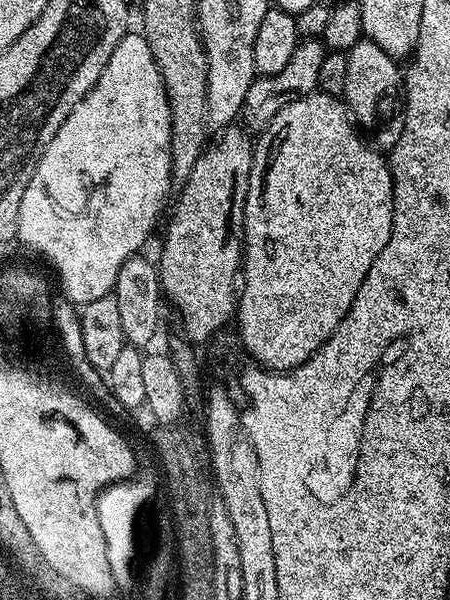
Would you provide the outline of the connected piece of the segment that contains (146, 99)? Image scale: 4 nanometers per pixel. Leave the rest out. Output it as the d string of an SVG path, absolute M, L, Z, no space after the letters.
M143 34L124 35L122 41L118 41L117 47L114 48L114 53L110 53L110 61L106 61L106 69L102 69L102 77L98 77L94 89L90 89L90 93L86 93L86 97L82 97L82 101L78 101L78 105L74 105L70 117L66 117L66 121L62 121L62 125L58 129L58 133L54 133L50 145L46 145L38 165L34 169L34 177L30 177L30 185L26 189L26 193L22 193L22 205L18 205L16 233L19 242L21 244L24 242L30 250L45 255L52 262L53 269L60 274L60 283L64 286L65 293L77 305L98 301L98 297L109 294L113 290L122 263L141 250L139 247L147 241L148 234L155 229L156 218L159 217L164 202L166 202L165 207L169 202L168 191L173 190L171 144L172 118L170 117L168 94L164 88L162 73L154 59L154 53L150 51L150 45L144 40Z

